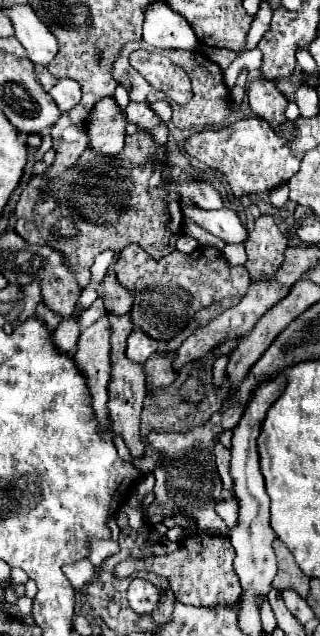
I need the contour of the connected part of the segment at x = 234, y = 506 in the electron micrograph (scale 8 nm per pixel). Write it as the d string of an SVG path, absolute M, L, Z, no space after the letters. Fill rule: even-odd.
M224 499L220 501L220 505L216 505L216 511L220 513L220 517L226 521L226 525L232 529L238 523L238 503L234 499Z

